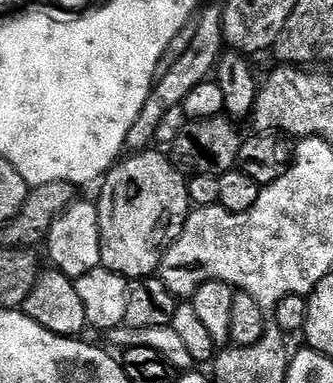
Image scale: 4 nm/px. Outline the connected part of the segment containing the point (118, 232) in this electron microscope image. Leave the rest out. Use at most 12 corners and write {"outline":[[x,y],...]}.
{"outline":[[167,154],[121,158],[96,203],[100,266],[155,276],[190,214]]}

